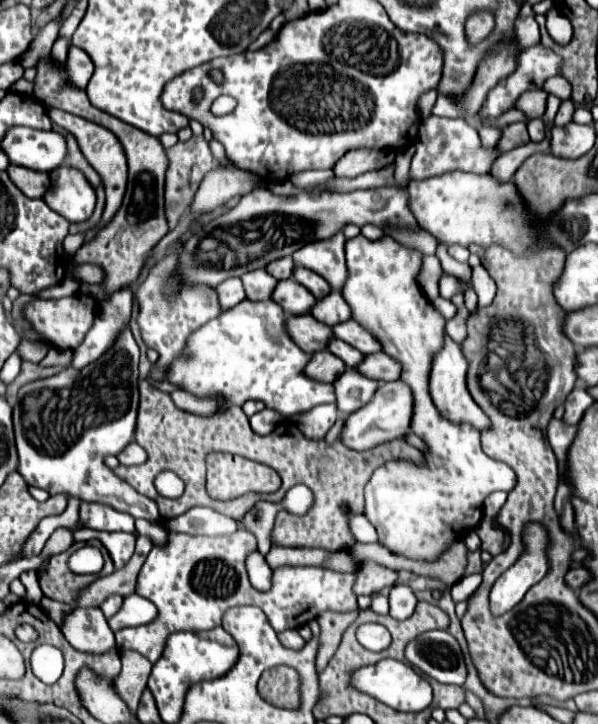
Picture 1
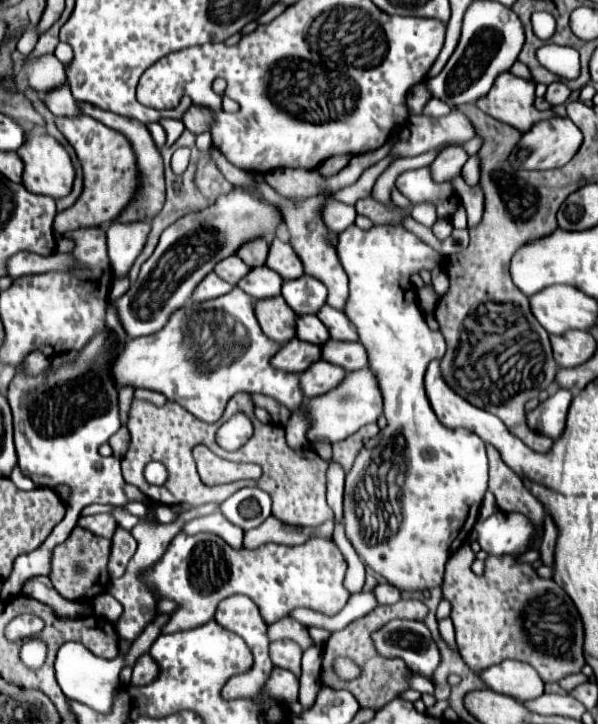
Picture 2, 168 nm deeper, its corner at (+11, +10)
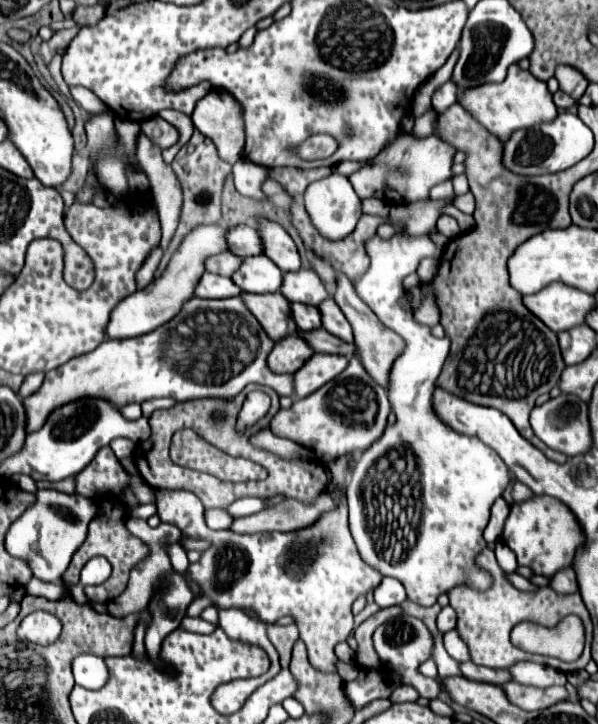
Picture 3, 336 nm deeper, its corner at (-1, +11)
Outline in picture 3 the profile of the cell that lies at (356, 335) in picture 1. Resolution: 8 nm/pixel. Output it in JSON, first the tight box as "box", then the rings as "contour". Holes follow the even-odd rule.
{"box":[318,298,354,344],"contour":[[[332,298],[324,300],[324,304],[320,304],[318,310],[322,314],[322,326],[328,332],[332,332],[332,336],[336,336],[336,338],[340,338],[340,340],[344,340],[348,344],[354,340],[352,338],[352,328],[348,324],[346,316],[342,314],[342,310],[338,308],[338,304]]]}

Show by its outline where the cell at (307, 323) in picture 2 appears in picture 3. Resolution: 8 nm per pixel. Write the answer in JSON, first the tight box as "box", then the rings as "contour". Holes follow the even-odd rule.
{"box":[290,304,322,330],"contour":[[[290,304],[290,308],[292,308],[292,318],[296,320],[296,326],[300,330],[314,330],[322,326],[318,308],[304,306],[304,304]]]}

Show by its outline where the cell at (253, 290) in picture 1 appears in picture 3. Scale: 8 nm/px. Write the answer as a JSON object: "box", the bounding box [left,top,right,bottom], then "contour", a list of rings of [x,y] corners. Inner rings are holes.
{"box":[204,252,240,276],"contour":[[[222,252],[220,256],[210,256],[210,258],[204,262],[206,272],[220,274],[220,276],[232,276],[238,266],[240,266],[240,258],[234,256],[232,252]]]}

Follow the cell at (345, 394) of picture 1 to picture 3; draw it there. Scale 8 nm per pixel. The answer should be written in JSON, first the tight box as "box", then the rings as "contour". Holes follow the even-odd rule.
{"box":[294,354,348,398],"contour":[[[312,354],[300,370],[294,372],[294,398],[306,398],[332,378],[336,378],[348,366],[346,356]]]}

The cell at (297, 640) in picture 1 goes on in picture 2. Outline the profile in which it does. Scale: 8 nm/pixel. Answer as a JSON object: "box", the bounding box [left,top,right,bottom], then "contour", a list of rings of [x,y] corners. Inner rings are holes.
{"box":[270,641,302,677],"contour":[[[272,641],[270,643],[270,659],[274,665],[278,665],[282,669],[290,669],[294,675],[300,677],[302,649],[294,641]]]}

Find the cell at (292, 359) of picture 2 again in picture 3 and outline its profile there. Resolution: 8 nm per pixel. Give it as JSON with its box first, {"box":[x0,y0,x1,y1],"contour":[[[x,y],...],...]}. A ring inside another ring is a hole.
{"box":[268,334,314,374],"contour":[[[292,334],[274,344],[268,356],[268,368],[278,374],[294,374],[312,354],[314,350],[298,334]]]}

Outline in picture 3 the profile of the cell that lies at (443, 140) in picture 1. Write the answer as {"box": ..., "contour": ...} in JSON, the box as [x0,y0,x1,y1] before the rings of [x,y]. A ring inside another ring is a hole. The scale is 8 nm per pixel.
{"box":[432,80,458,114],"contour":[[[448,80],[448,84],[444,84],[444,88],[440,88],[440,92],[436,92],[436,96],[432,96],[434,110],[440,114],[448,106],[452,106],[452,102],[456,102],[456,92],[458,92],[456,84],[452,84],[452,80]]]}

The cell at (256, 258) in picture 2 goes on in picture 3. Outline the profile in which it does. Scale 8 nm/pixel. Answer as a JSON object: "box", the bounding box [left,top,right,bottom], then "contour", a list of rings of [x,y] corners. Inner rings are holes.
{"box":[228,226,262,258],"contour":[[[234,226],[228,230],[228,250],[240,258],[262,254],[262,240],[250,226]]]}

